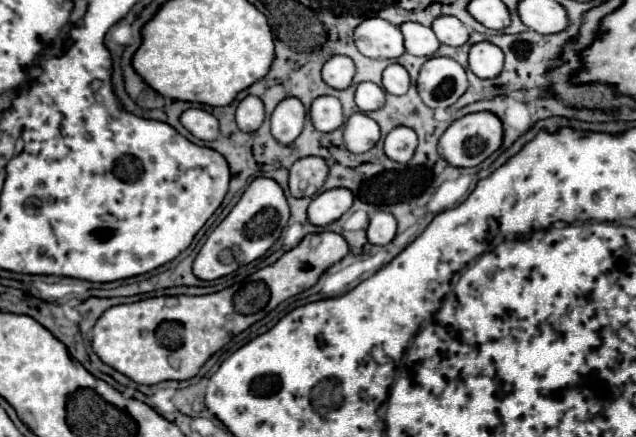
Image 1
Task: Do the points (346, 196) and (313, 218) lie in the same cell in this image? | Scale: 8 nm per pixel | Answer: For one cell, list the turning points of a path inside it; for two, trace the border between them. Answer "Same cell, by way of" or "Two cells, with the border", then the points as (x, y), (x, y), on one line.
Same cell, by way of (329, 206)

